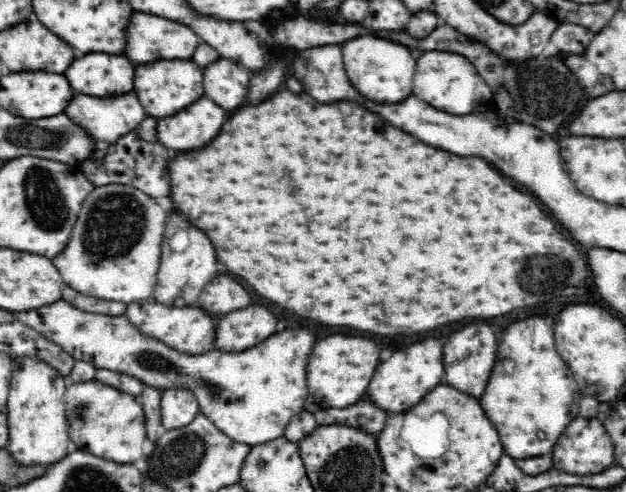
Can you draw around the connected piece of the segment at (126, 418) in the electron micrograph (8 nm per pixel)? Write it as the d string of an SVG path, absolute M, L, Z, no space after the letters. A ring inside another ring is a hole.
M94 379L76 384L68 382L64 403L69 437L80 451L118 464L140 464L145 459L144 451L149 446L146 418L137 398Z

